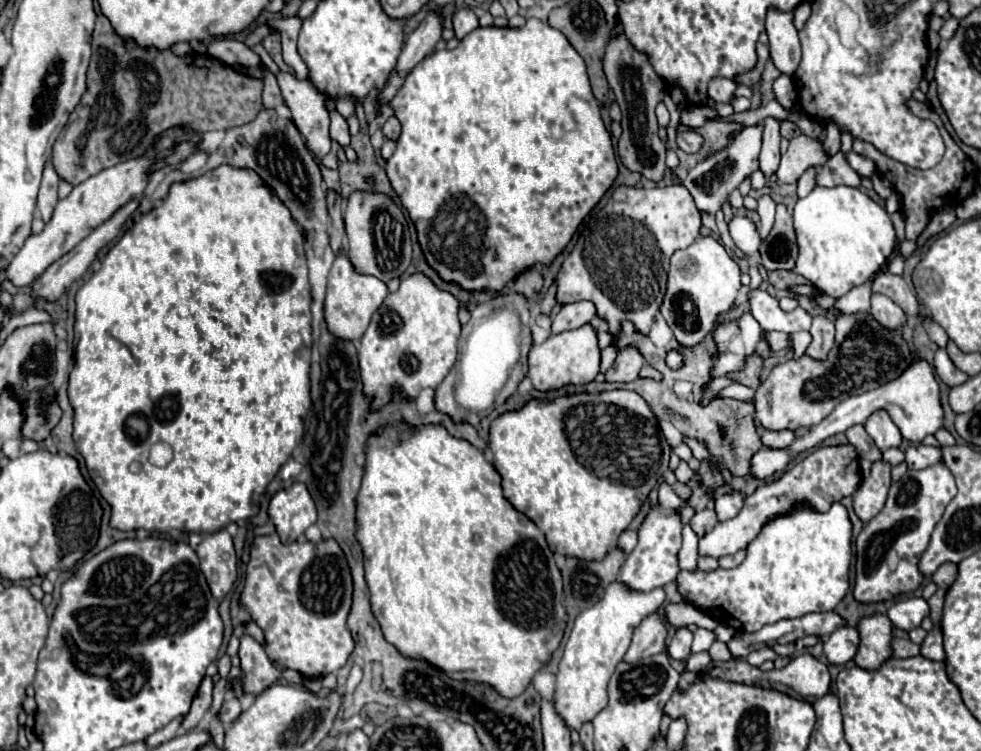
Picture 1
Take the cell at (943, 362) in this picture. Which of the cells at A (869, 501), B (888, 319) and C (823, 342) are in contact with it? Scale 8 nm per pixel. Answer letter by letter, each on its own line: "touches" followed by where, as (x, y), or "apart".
A: apart
B: apart
C: apart

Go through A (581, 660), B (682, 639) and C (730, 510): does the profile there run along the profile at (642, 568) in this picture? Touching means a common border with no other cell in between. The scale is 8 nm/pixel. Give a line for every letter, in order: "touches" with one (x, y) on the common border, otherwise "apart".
A: touches (637, 589)
B: apart
C: apart

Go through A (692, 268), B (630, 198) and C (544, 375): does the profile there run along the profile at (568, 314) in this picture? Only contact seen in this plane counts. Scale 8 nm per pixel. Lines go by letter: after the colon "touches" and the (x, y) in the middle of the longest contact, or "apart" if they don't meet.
A: apart
B: touches (582, 300)
C: touches (571, 328)

